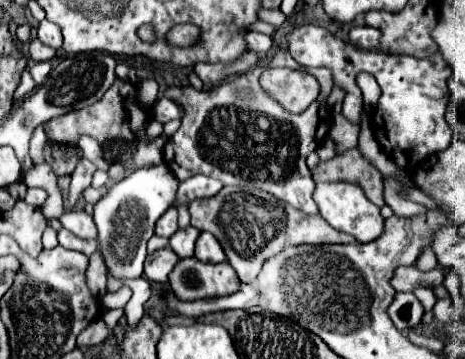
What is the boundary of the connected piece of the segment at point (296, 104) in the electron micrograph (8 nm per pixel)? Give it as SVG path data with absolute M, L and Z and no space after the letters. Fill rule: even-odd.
M267 67L265 91L269 91L289 113L301 113L317 99L319 83L303 71Z

